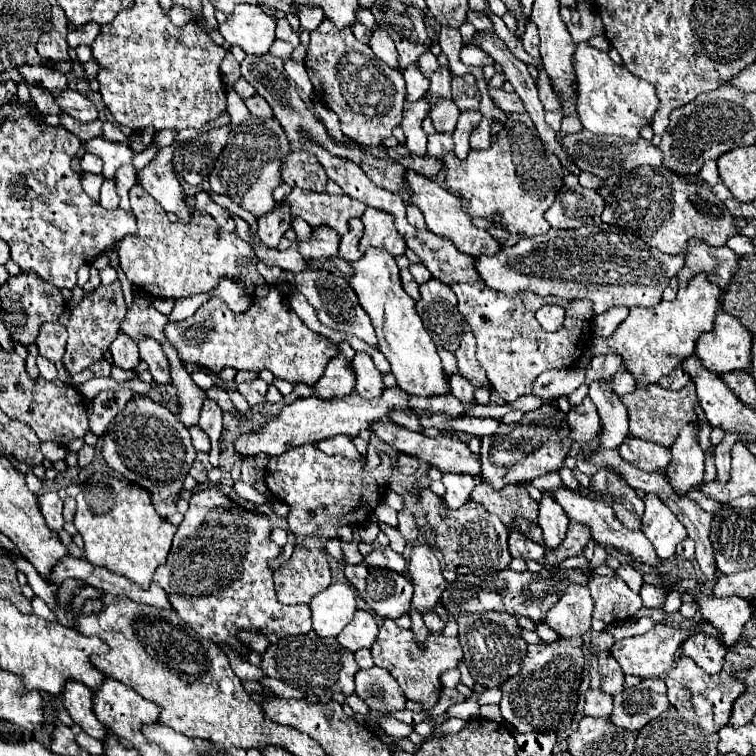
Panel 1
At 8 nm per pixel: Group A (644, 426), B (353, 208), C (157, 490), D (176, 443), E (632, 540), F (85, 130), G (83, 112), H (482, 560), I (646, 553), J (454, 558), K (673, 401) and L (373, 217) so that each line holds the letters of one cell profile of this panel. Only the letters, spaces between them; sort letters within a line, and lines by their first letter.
A K
B
C D
E I
F
G
H J
L

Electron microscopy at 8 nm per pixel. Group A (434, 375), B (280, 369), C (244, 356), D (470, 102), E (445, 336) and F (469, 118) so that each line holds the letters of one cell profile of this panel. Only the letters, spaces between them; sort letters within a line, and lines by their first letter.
A
B C
D
E
F

